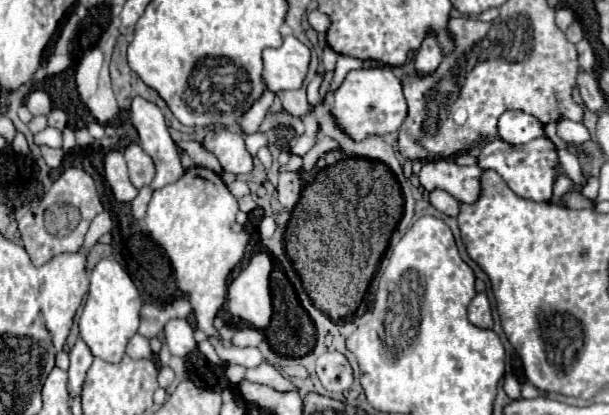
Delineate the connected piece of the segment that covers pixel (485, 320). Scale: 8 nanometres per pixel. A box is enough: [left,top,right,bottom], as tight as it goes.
[468,292,492,328]

